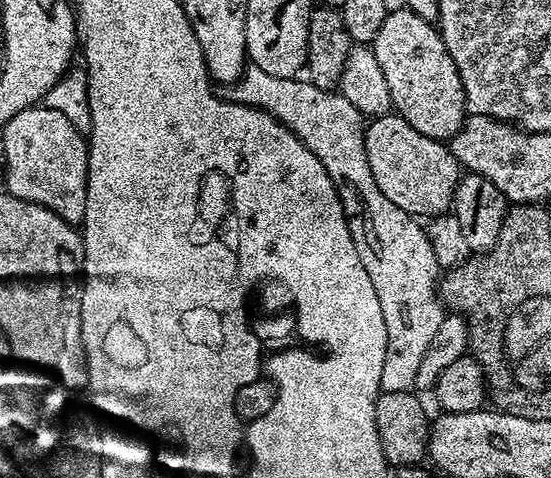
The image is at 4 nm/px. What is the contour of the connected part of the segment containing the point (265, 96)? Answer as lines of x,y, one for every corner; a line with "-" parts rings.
247,64
246,72
238,78
229,90
229,100
239,101
245,105
257,105
265,113
271,113
282,125
287,125
300,140
324,163
324,171
334,181
342,206
348,219
348,227
352,231
352,243
356,243
356,252
360,254
360,263
364,263
364,271
372,279
372,287
376,287
376,299
380,299
380,311
384,311
384,327
388,331
388,347
384,355
384,371
380,371
379,390
411,392
416,383
416,370
424,363
424,351
428,351
428,343
436,336
436,330
444,316
444,306
438,295
440,266
436,263
436,255
432,255
432,243
428,239
423,222
413,217
408,211
400,211
396,203
390,202
384,191
376,187
376,178
372,176
372,167
368,167
366,154
366,125
360,111
342,97
341,92
327,91
316,87
309,79
298,77
277,77
268,75
268,71
260,71
260,67

